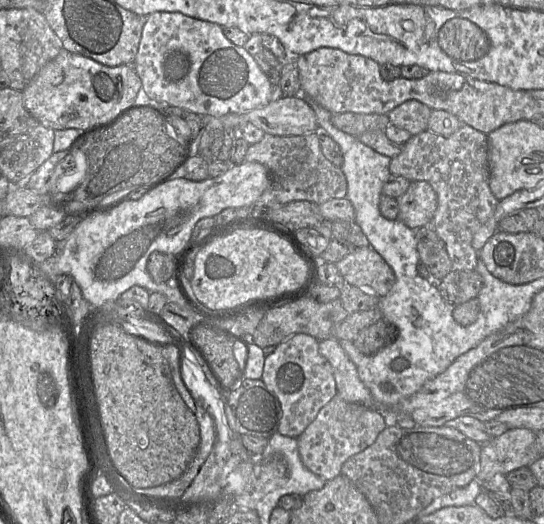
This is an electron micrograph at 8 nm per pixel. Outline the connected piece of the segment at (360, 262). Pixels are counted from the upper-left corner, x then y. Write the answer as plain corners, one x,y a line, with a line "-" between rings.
370,245
355,248
336,267
346,283
378,297
384,297
395,283
393,270

